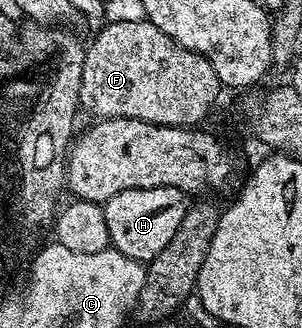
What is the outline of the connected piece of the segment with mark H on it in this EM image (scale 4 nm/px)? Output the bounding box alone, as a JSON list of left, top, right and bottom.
[104,187,190,263]

